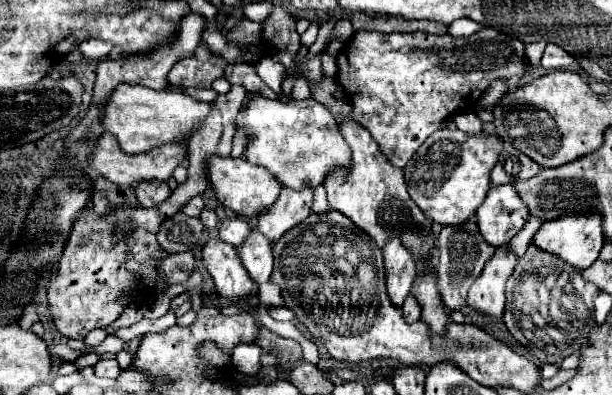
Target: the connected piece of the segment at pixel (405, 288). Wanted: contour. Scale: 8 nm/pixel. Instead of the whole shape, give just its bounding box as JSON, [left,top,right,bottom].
[384,237,416,307]

